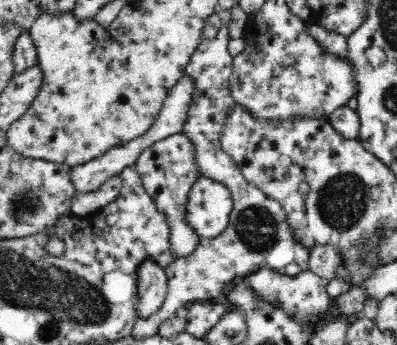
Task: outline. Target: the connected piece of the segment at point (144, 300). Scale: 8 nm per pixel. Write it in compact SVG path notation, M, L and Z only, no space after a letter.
M145 260L137 270L137 317L148 321L157 315L165 302L168 292L168 276L163 268Z

